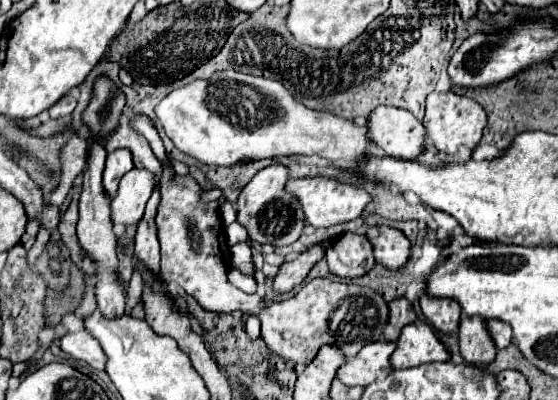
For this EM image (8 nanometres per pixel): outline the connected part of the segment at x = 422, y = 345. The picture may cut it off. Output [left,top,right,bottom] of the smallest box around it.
[392,320,450,370]

